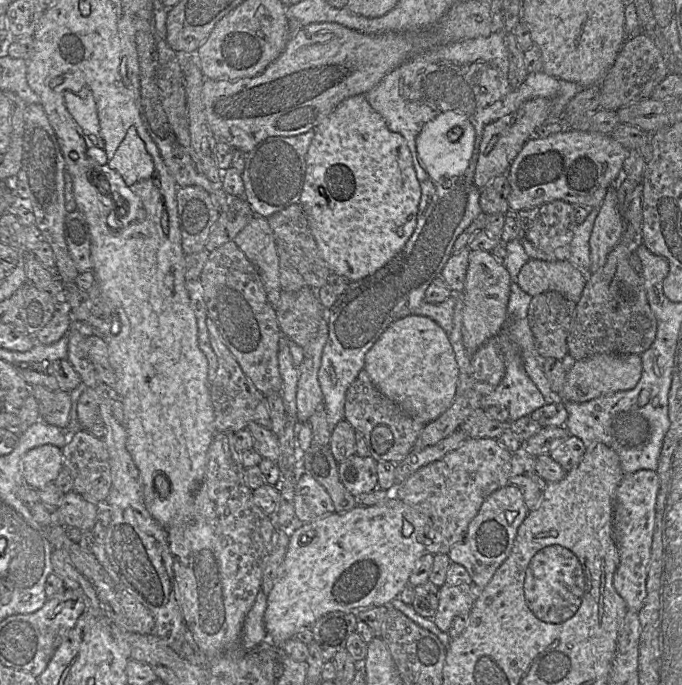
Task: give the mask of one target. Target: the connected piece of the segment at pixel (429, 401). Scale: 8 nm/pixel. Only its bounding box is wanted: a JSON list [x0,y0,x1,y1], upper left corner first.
[364,314,459,424]

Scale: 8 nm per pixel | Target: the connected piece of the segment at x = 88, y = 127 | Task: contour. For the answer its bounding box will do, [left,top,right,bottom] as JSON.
[65,87,104,149]

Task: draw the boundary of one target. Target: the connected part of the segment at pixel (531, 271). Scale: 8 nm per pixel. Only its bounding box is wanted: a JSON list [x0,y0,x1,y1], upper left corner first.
[515,259,587,303]

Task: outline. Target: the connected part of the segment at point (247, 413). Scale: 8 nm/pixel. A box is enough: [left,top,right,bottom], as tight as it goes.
[206,317,272,433]

